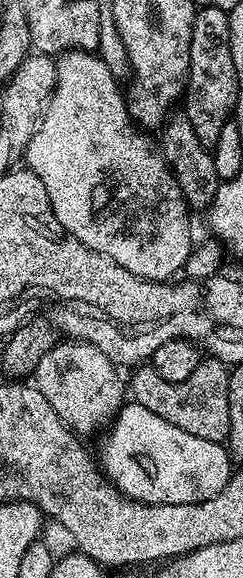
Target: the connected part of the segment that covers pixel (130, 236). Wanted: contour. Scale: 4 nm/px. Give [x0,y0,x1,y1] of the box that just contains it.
[24,48,192,282]

